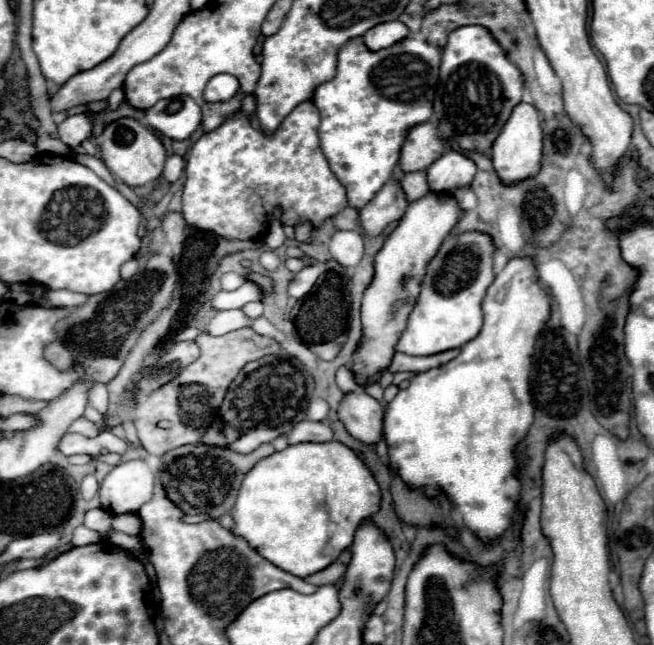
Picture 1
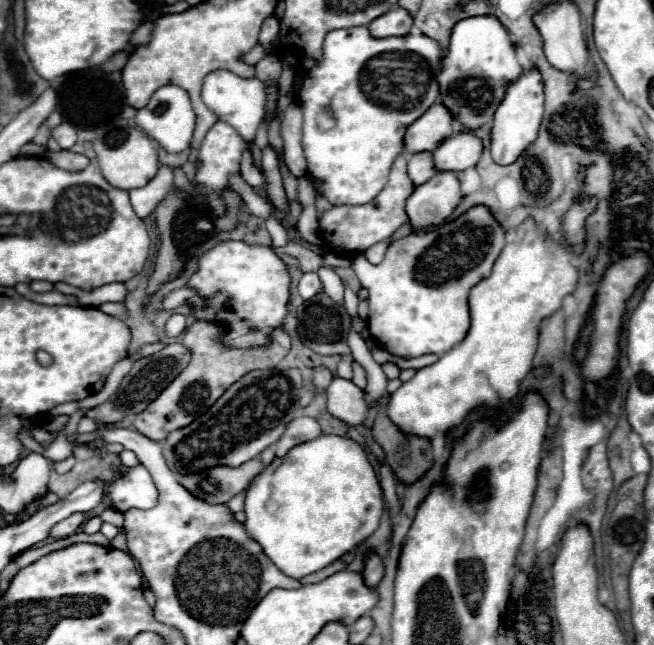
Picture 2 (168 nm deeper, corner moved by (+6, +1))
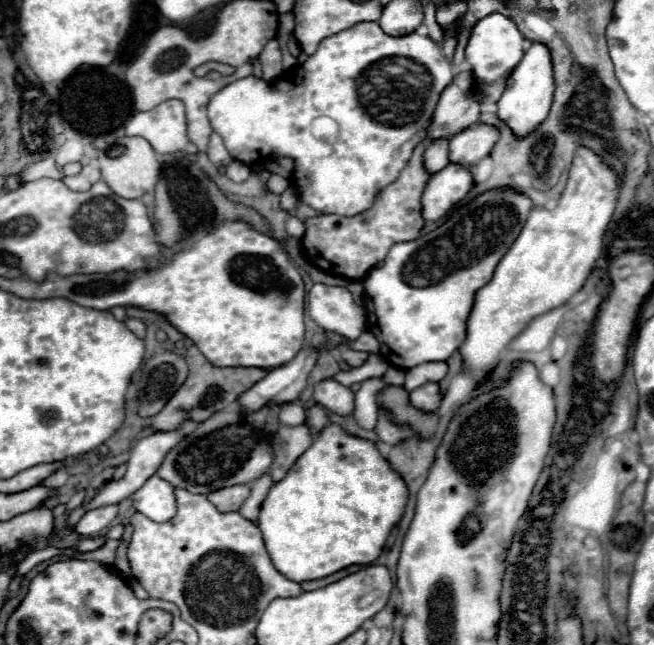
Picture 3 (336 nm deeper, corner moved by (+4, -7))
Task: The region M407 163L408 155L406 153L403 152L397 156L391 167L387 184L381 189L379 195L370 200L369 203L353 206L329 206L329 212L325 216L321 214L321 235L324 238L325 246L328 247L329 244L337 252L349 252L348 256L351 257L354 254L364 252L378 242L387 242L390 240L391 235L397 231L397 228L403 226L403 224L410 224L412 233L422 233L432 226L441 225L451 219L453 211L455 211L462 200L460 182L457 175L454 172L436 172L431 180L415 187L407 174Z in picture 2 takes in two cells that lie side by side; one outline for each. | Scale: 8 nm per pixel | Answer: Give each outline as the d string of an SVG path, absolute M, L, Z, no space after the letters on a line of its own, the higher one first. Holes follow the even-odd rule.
M399 154L394 161L387 184L381 189L379 195L367 204L329 206L329 212L321 214L321 235L325 246L333 246L337 252L349 252L349 257L362 253L378 242L387 242L397 228L408 223L405 211L406 200L415 190L412 180L407 174L408 155Z
M436 172L431 180L421 186L416 186L414 192L406 200L405 211L412 233L426 232L432 226L441 225L450 220L461 200L462 193L457 175L454 172Z

